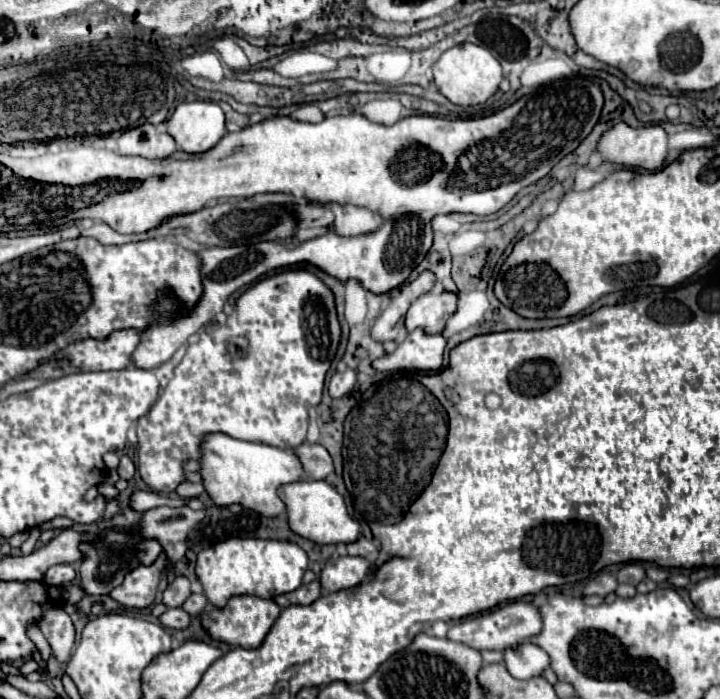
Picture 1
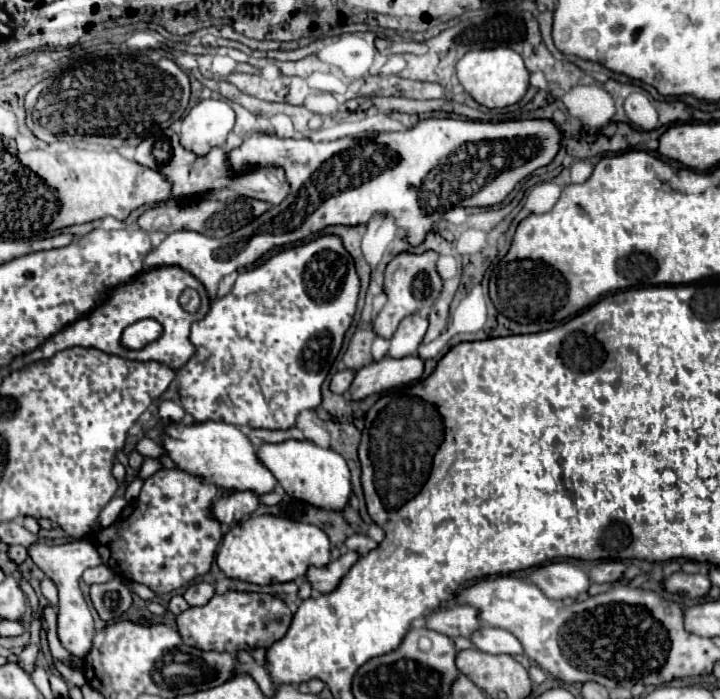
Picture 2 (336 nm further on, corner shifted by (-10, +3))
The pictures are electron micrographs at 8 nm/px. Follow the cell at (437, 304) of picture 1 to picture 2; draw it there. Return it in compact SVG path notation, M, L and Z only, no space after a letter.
M421 313L407 315L407 319L403 319L399 323L399 329L391 337L389 355L391 357L407 357L407 355L417 353L417 347L421 345L423 337L427 333L427 327L429 327L429 319L423 317Z

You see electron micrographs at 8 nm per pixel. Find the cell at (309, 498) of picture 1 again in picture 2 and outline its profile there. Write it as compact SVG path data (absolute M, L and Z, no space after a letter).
M283 441L265 443L257 449L263 465L275 475L285 493L325 511L343 511L351 499L351 477L345 459L333 449L317 447L311 441Z

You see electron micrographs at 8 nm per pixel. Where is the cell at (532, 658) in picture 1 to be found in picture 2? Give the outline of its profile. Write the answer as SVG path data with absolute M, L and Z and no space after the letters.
M481 627L479 631L473 633L473 645L479 651L491 653L491 655L519 655L523 653L523 647L519 643L519 639L505 631L505 629L497 629L497 627Z

